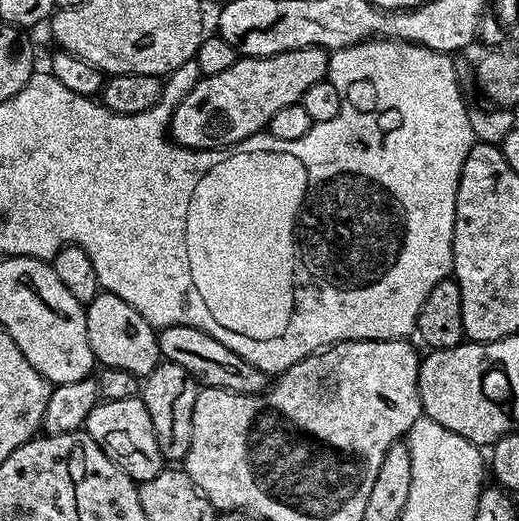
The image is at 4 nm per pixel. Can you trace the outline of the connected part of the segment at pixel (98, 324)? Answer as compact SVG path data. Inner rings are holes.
M101 291L94 302L86 305L84 313L90 350L103 367L128 370L130 374L143 378L161 364L157 329L148 324L146 318L142 318L142 314L134 310L134 306L122 302L122 298L118 298L113 292Z

